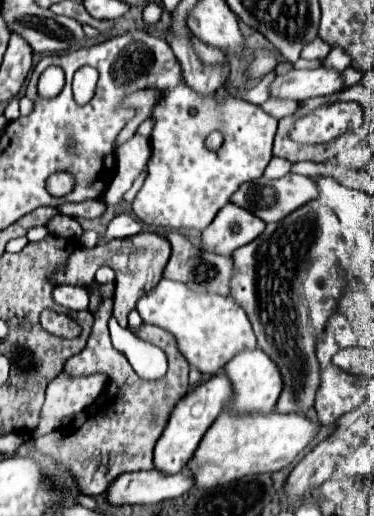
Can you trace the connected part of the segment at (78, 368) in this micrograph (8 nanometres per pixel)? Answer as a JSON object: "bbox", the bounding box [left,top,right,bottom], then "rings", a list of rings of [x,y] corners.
{"bbox":[34,282,188,496],"rings":[[[113,282],[99,284],[99,291],[106,299],[100,304],[100,308],[94,312],[94,324],[86,348],[80,354],[68,358],[68,362],[64,362],[64,374],[68,374],[68,376],[90,376],[90,374],[96,374],[96,372],[106,374],[108,376],[106,388],[94,400],[94,404],[90,404],[80,414],[76,414],[72,426],[60,428],[56,432],[50,432],[48,436],[42,436],[42,438],[34,440],[34,448],[40,454],[50,456],[54,462],[64,466],[70,472],[70,476],[76,480],[78,490],[82,494],[88,494],[88,496],[102,494],[106,490],[108,482],[114,480],[118,474],[136,472],[136,470],[152,470],[154,468],[154,464],[152,464],[154,444],[160,438],[160,434],[162,434],[162,430],[164,430],[164,426],[170,418],[170,412],[174,410],[178,400],[188,390],[188,380],[142,380],[134,372],[125,355],[112,346],[108,320],[110,320],[110,314],[112,314],[113,300],[110,297],[114,293],[114,288],[115,284]]]}

